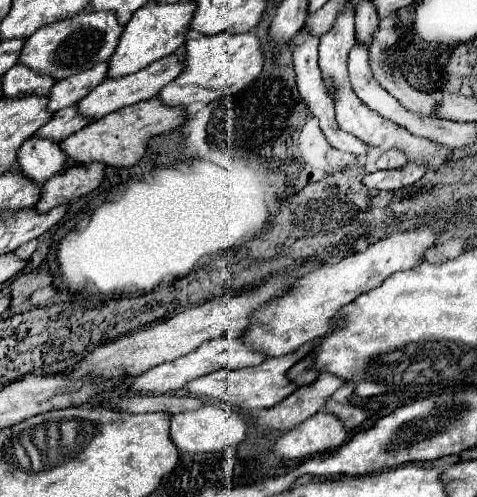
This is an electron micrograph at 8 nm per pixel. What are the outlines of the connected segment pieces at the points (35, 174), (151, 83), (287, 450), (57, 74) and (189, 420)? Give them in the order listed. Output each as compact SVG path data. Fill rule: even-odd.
M30 137L18 149L16 157L16 171L34 183L44 183L50 179L58 169L66 167L66 157L58 149L58 143L48 139Z
M178 53L168 55L168 57L162 57L160 61L154 61L150 67L144 67L138 73L132 73L132 75L126 75L126 77L118 77L118 79L104 79L96 89L92 89L92 93L88 93L84 99L80 99L76 103L76 109L78 109L78 113L82 117L96 121L98 117L106 117L108 113L114 113L118 109L124 109L128 105L136 105L140 101L146 101L146 99L154 97L178 73L180 73Z
M318 411L302 425L286 431L274 443L274 453L286 459L302 459L324 451L334 451L350 437L346 425L332 413Z
M80 11L78 15L74 15L66 21L46 25L46 27L38 29L32 37L28 37L24 41L18 63L26 65L28 69L32 69L36 73L48 75L54 81L60 81L60 79L66 79L80 71L86 71L98 63L108 61L118 45L120 33L122 33L122 27L118 25L114 13Z
M204 405L200 409L196 409L194 413L178 413L172 417L172 427L170 427L170 437L172 441L178 445L180 451L188 451L188 453L216 453L222 451L230 445L238 445L240 441L244 441L248 433L248 425L246 419L230 413L222 407L216 405Z

